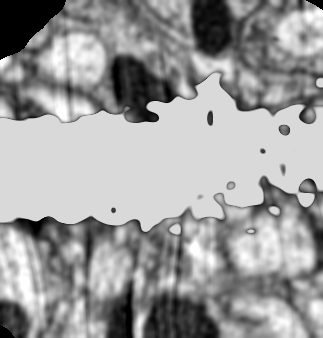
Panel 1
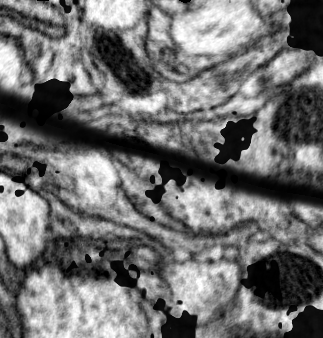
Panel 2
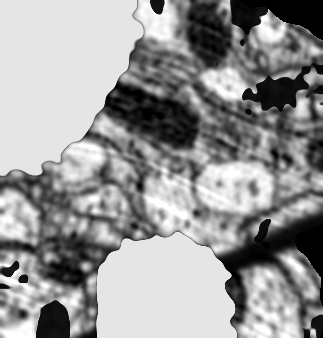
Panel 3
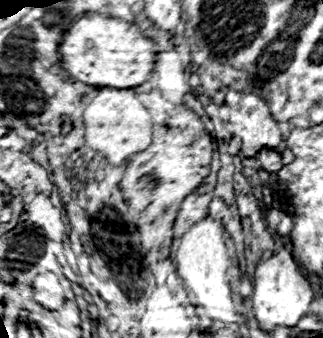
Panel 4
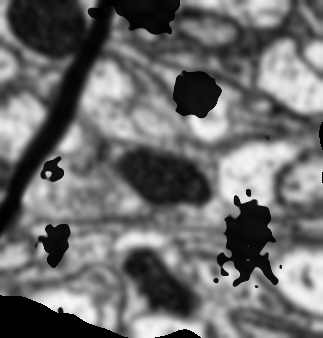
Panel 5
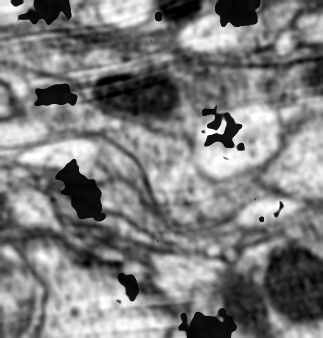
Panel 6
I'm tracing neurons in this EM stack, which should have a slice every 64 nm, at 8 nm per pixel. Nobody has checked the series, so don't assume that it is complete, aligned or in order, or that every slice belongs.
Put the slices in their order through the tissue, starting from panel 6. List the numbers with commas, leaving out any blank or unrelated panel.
6, 3, 4, 1, 2, 5

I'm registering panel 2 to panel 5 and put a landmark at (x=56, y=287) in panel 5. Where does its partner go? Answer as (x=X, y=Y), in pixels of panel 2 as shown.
(x=228, y=54)

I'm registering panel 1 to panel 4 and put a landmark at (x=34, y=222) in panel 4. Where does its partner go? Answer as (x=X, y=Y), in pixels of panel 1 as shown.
(x=226, y=54)

